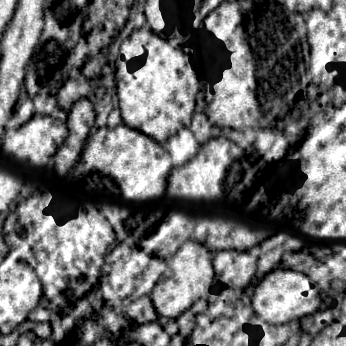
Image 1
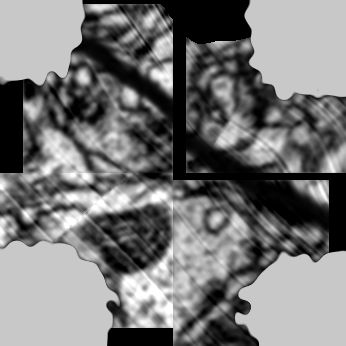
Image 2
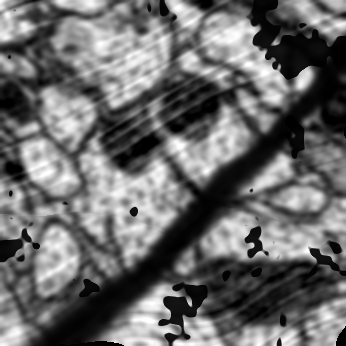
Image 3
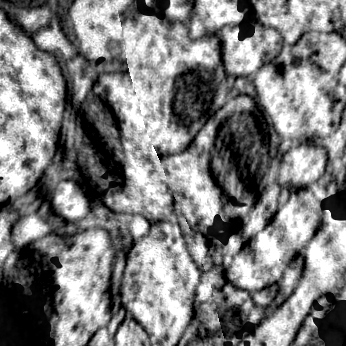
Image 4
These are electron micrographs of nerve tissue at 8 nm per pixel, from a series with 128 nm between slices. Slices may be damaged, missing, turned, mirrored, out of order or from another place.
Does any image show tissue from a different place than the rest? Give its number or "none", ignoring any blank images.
2

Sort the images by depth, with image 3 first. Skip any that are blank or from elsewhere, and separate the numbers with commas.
3, 1, 4

